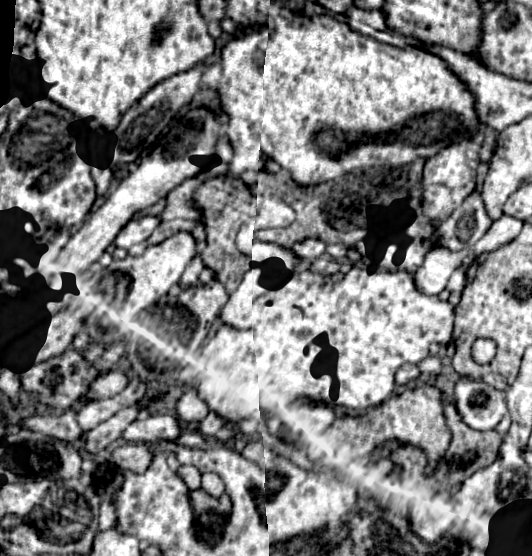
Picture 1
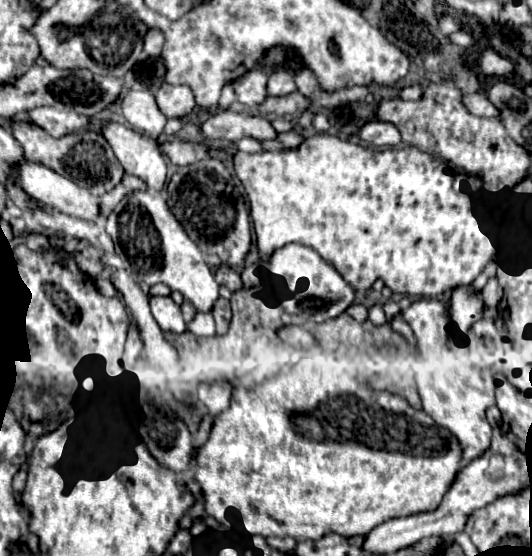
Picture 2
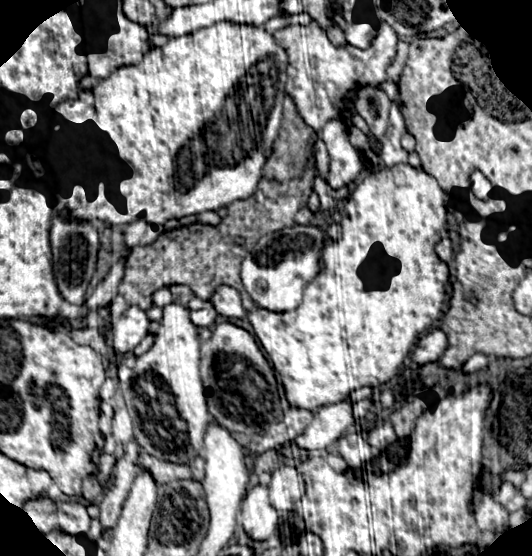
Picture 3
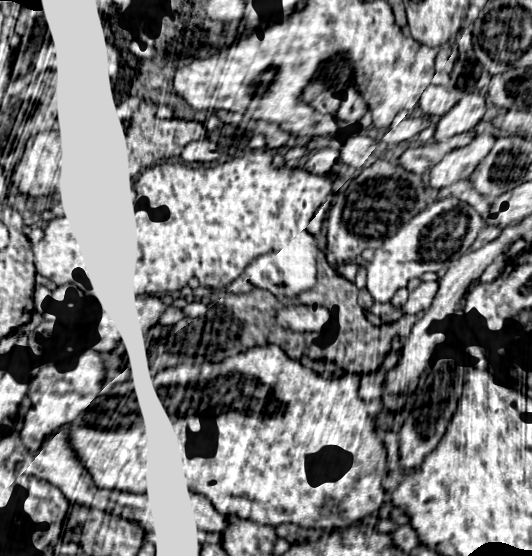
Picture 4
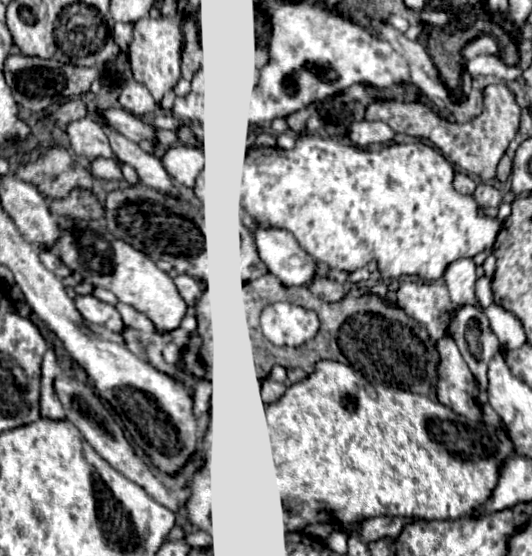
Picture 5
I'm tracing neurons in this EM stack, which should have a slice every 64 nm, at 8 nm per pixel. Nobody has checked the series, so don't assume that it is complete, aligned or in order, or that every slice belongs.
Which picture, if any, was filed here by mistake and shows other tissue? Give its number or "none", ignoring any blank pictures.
none

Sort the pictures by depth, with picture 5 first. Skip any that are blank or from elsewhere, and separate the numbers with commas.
5, 1, 4, 2, 3

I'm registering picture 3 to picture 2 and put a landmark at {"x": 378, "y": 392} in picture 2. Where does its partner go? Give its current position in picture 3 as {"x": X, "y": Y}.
{"x": 273, "y": 134}

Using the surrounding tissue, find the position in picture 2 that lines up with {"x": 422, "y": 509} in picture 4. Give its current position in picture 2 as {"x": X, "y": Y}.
{"x": 175, "y": 516}

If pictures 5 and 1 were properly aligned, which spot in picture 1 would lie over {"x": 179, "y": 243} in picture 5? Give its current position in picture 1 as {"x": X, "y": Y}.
{"x": 179, "y": 318}

